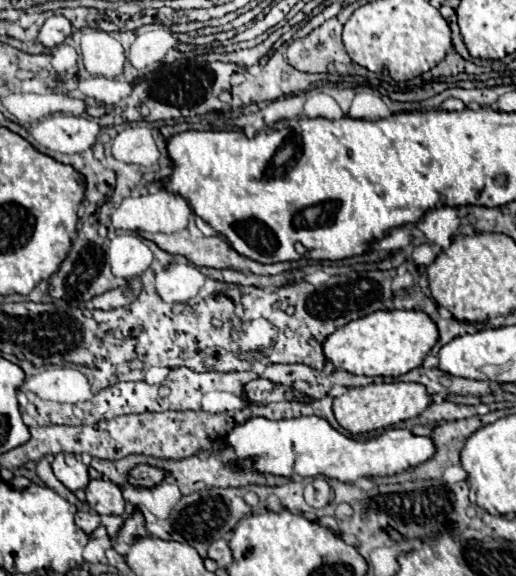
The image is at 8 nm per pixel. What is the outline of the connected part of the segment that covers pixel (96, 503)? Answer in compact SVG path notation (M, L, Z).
M106 478L90 480L90 484L86 486L86 502L98 514L124 514L126 512L126 502L122 498L120 486Z

